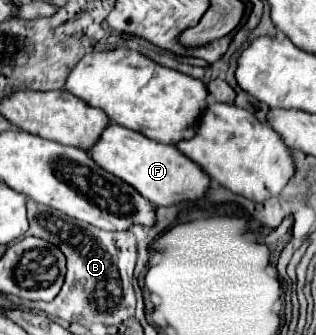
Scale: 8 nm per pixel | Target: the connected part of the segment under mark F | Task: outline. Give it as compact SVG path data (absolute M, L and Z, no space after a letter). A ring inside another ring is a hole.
M110 123L98 141L88 149L88 155L108 173L132 185L142 197L160 207L178 205L182 201L200 199L208 189L208 175L176 147L152 141L138 131Z

